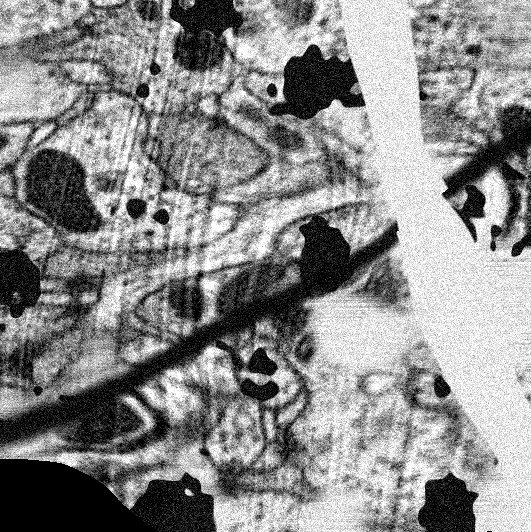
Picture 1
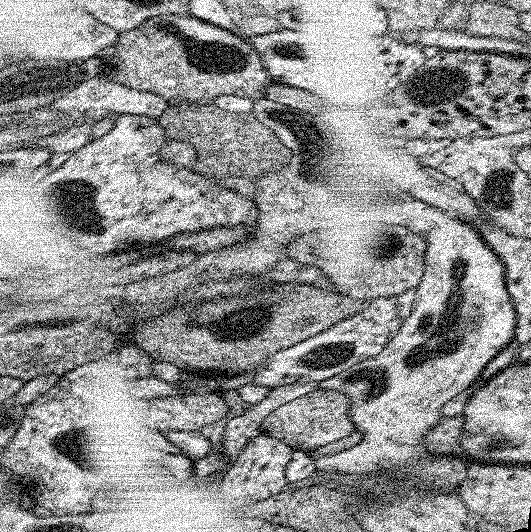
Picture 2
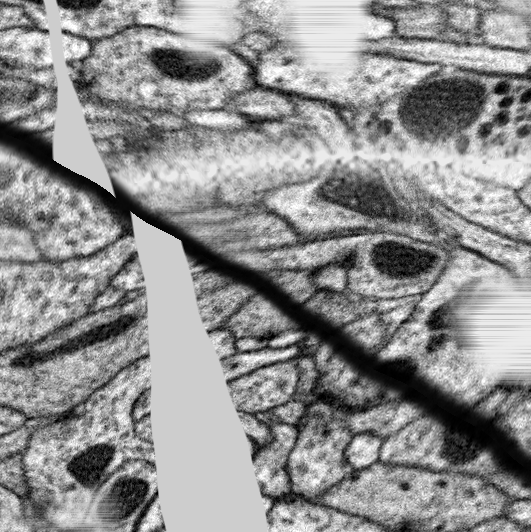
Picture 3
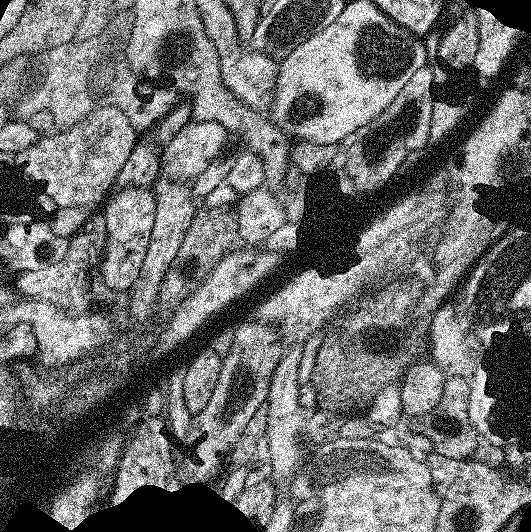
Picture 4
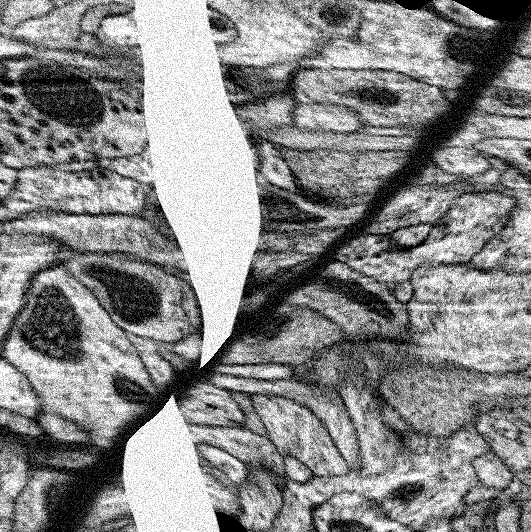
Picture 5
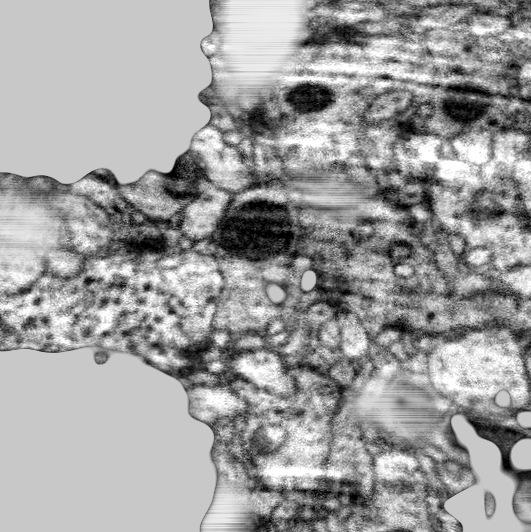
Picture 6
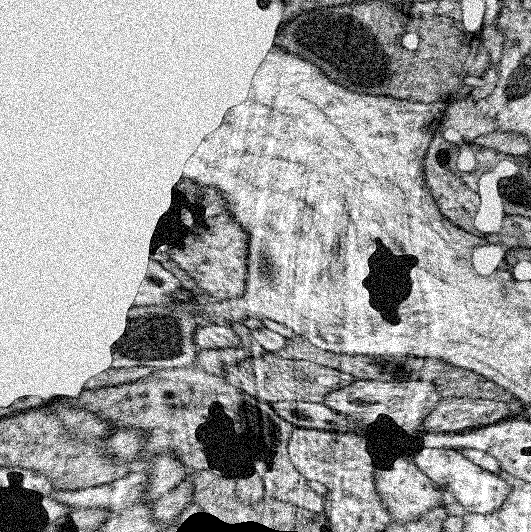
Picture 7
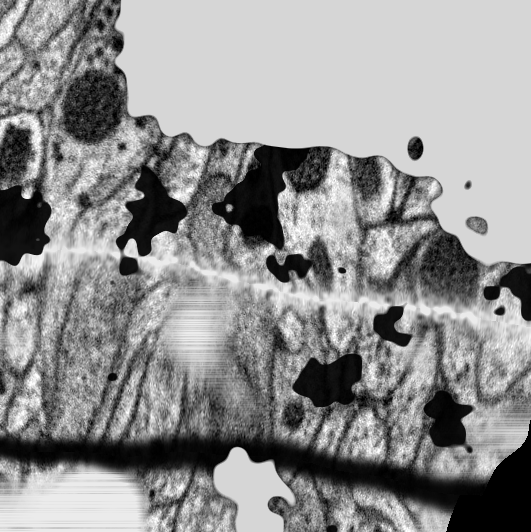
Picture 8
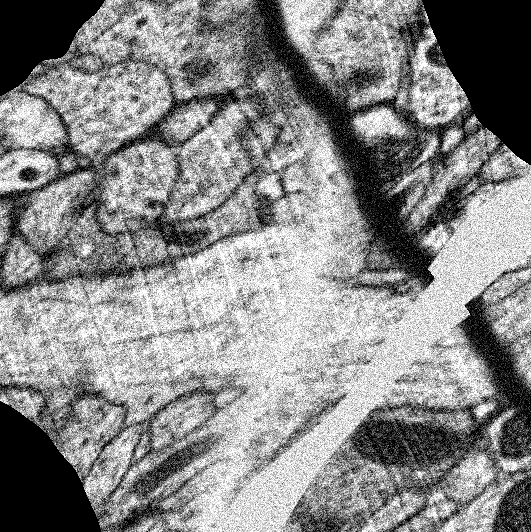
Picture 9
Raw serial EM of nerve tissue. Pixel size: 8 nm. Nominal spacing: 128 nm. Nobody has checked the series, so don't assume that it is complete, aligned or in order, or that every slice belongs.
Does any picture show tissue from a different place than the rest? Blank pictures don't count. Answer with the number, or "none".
6

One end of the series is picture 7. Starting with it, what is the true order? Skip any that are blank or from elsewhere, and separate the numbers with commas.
7, 9, 4, 8, 5, 3, 2, 1

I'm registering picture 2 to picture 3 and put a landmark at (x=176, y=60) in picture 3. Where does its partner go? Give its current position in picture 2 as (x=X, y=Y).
(x=195, y=45)

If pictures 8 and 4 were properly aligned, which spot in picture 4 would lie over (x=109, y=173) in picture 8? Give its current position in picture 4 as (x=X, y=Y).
(x=453, y=192)

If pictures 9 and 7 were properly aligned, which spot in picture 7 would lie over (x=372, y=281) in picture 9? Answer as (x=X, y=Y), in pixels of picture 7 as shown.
(x=225, y=188)

